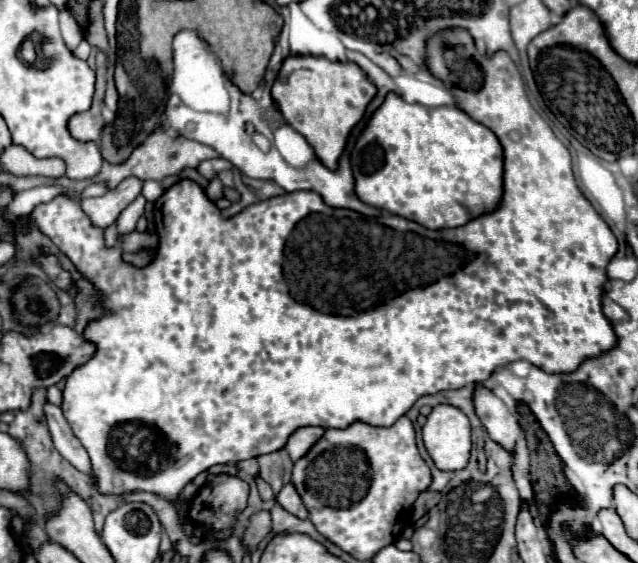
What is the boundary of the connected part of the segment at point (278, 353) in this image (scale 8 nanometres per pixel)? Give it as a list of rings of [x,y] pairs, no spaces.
[[[452,29],[452,31],[444,31],[436,37],[432,37],[432,41],[428,41],[428,47],[432,47],[434,55],[432,55],[432,63],[428,65],[430,69],[450,69],[450,75],[448,75],[448,89],[450,93],[458,99],[460,103],[460,109],[466,111],[474,121],[490,127],[496,137],[500,139],[502,147],[504,147],[504,195],[502,195],[502,203],[500,207],[494,211],[494,213],[486,213],[484,217],[478,217],[474,221],[468,221],[466,225],[462,227],[456,227],[456,229],[440,229],[440,231],[430,231],[426,227],[422,227],[420,223],[416,221],[408,221],[404,217],[398,217],[398,215],[392,215],[388,211],[384,211],[384,215],[380,217],[366,217],[362,213],[356,213],[356,211],[350,211],[350,209],[334,209],[334,207],[328,207],[324,205],[322,197],[314,191],[296,191],[296,193],[284,193],[280,197],[272,197],[268,201],[260,201],[260,203],[254,203],[250,207],[246,207],[242,213],[234,215],[232,219],[224,219],[220,215],[220,209],[206,197],[204,189],[192,181],[192,179],[180,179],[178,183],[174,183],[170,189],[166,189],[166,193],[154,203],[154,223],[158,225],[158,237],[160,237],[160,251],[158,251],[158,257],[146,265],[144,269],[134,269],[132,265],[126,265],[122,259],[120,259],[120,251],[114,247],[114,249],[106,249],[104,247],[104,231],[102,229],[92,229],[92,223],[88,221],[88,217],[84,217],[84,211],[80,209],[78,201],[72,201],[68,197],[54,197],[50,203],[42,203],[38,205],[34,211],[32,211],[32,219],[36,221],[36,225],[40,227],[42,233],[46,233],[58,247],[62,253],[66,253],[74,263],[76,267],[102,291],[102,303],[104,307],[110,311],[108,317],[104,319],[98,319],[98,321],[90,321],[88,327],[84,329],[84,337],[88,337],[88,341],[96,341],[98,345],[98,351],[96,351],[96,357],[92,357],[92,361],[88,361],[88,365],[82,365],[80,369],[76,369],[76,373],[72,373],[72,377],[66,379],[66,387],[64,387],[64,393],[62,393],[62,411],[64,411],[64,417],[66,421],[70,423],[72,427],[72,433],[78,437],[78,441],[86,447],[88,455],[90,455],[90,463],[92,463],[92,479],[96,481],[96,489],[104,495],[128,495],[128,493],[138,493],[138,491],[146,491],[146,493],[156,493],[160,495],[162,499],[166,499],[168,503],[172,503],[176,507],[176,511],[180,511],[184,507],[184,499],[182,499],[182,491],[184,491],[184,485],[188,481],[192,481],[198,473],[202,471],[208,471],[212,465],[218,465],[218,463],[236,463],[236,461],[244,461],[244,459],[250,459],[250,457],[260,457],[264,453],[272,453],[272,451],[278,451],[286,445],[286,439],[298,429],[298,427],[306,427],[306,425],[318,425],[318,427],[336,427],[336,429],[346,429],[348,425],[352,425],[354,421],[364,421],[368,425],[376,425],[376,427],[390,427],[394,425],[394,421],[398,417],[402,417],[422,395],[434,395],[438,391],[444,391],[444,389],[460,389],[464,385],[470,385],[470,383],[482,383],[486,381],[498,367],[504,367],[504,365],[510,365],[514,361],[528,361],[536,367],[540,367],[542,371],[546,373],[574,373],[586,359],[596,359],[604,353],[608,353],[610,349],[614,349],[618,345],[618,339],[616,339],[616,333],[614,333],[614,327],[612,323],[606,319],[604,311],[602,311],[602,295],[604,295],[604,285],[608,281],[608,275],[606,275],[606,267],[608,263],[612,261],[612,257],[616,255],[618,251],[618,241],[614,237],[614,233],[610,231],[610,227],[606,225],[606,221],[594,211],[594,207],[590,205],[590,201],[580,193],[576,181],[574,181],[574,173],[572,173],[572,159],[570,159],[570,151],[564,147],[562,141],[556,139],[556,135],[552,133],[552,129],[548,127],[548,123],[534,111],[534,107],[530,105],[528,97],[526,97],[526,91],[524,91],[524,83],[522,83],[522,77],[516,69],[516,65],[512,63],[512,59],[508,57],[508,53],[494,53],[494,55],[484,55],[480,61],[474,61],[472,59],[472,43],[468,39],[466,33],[460,33],[460,29]]]

